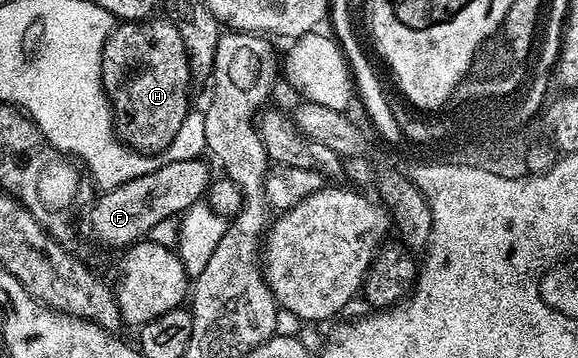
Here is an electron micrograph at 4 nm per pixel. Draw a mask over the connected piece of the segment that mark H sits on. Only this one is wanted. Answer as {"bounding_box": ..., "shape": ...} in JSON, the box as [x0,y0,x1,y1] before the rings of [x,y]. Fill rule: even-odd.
{"bounding_box":[101,19,191,154],"shape":[[[157,19],[118,23],[101,54],[101,85],[113,108],[113,127],[122,142],[146,154],[168,149],[191,110],[191,73],[183,38],[172,19]]]}

